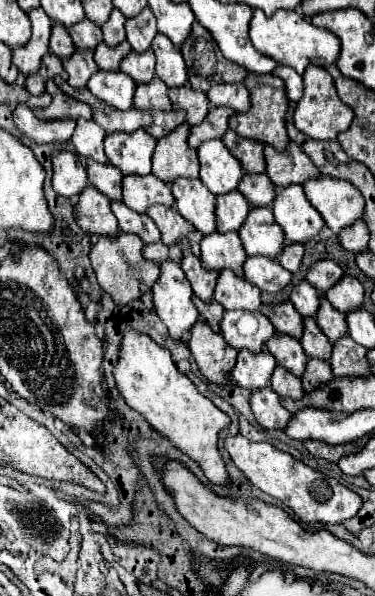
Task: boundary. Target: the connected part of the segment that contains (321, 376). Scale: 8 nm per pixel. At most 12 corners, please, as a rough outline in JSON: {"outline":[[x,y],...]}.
{"outline":[[308,358],[300,378],[310,392],[320,382],[332,378],[330,364],[320,358]]}

